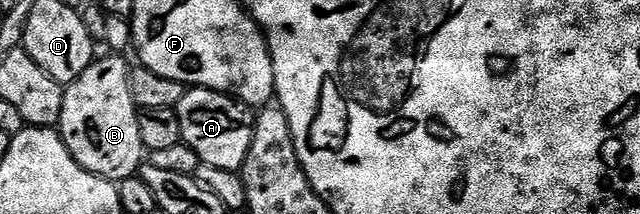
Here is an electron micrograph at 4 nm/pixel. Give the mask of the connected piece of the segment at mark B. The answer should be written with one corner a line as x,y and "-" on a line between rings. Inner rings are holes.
107,55
101,59
93,60
90,67
86,67
86,71
82,71
82,75
78,75
78,79
74,79
69,85
63,86
64,98
62,99
62,115
60,116
60,123
58,132
62,140
66,143
66,147
70,151
70,155
74,155
76,162
83,167
86,171
90,171
99,177
105,177
107,181
121,182
128,177
135,177
139,174
141,166
146,161
146,150
142,141
142,127
140,126
141,110
136,104
134,95
132,94
132,69
128,65
127,56
124,55

